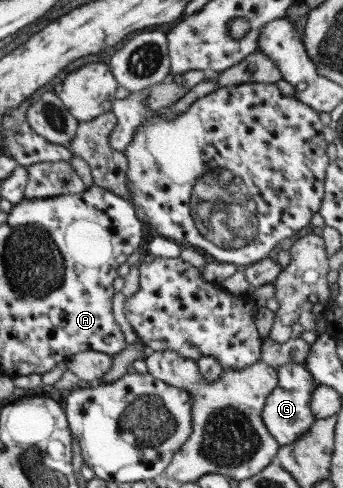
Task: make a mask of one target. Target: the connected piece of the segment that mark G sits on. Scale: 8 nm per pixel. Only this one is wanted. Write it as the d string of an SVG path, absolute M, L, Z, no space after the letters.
M299 362L295 364L283 364L276 369L277 385L269 392L266 397L265 403L262 407L262 422L265 424L267 431L271 434L271 437L278 443L278 445L287 445L294 442L297 437L305 433L310 425L317 420L311 413L310 405L310 391L316 388L316 383L312 378L309 371L306 370L306 366Z

